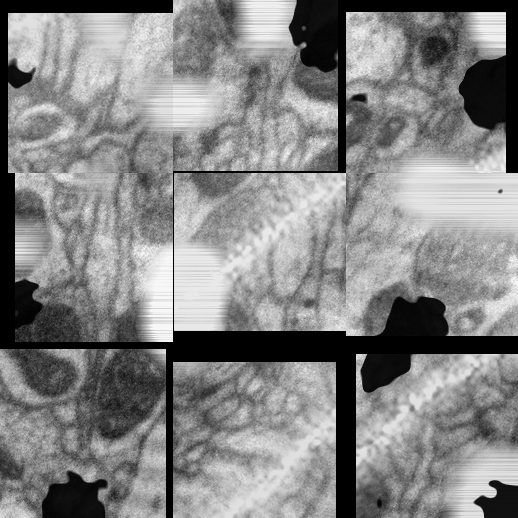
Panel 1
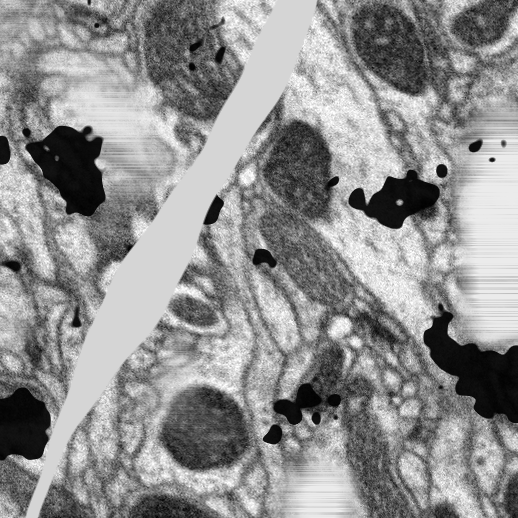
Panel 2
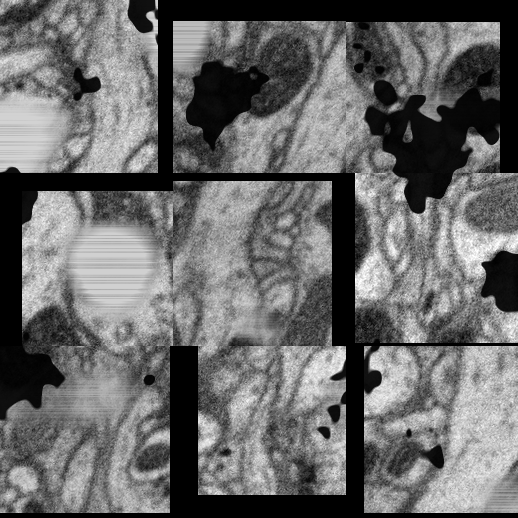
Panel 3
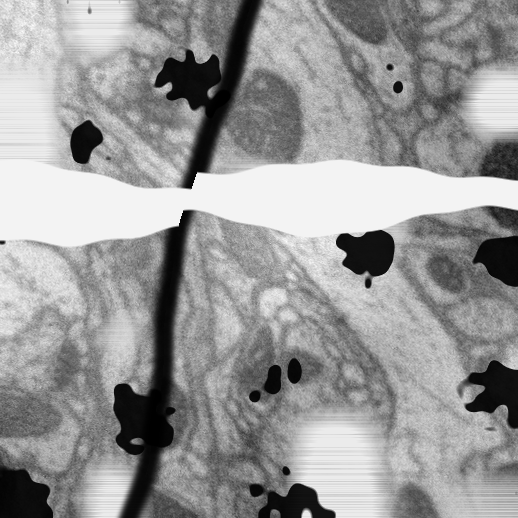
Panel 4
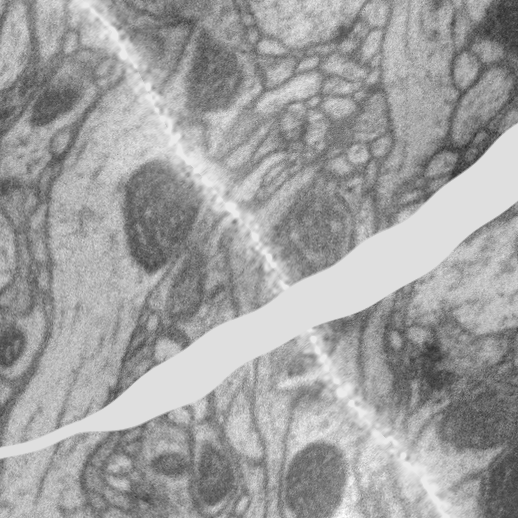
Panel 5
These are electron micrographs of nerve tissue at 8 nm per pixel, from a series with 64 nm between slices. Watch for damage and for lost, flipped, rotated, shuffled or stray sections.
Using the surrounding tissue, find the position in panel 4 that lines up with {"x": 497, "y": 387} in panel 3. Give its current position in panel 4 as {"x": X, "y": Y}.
{"x": 335, "y": 151}

